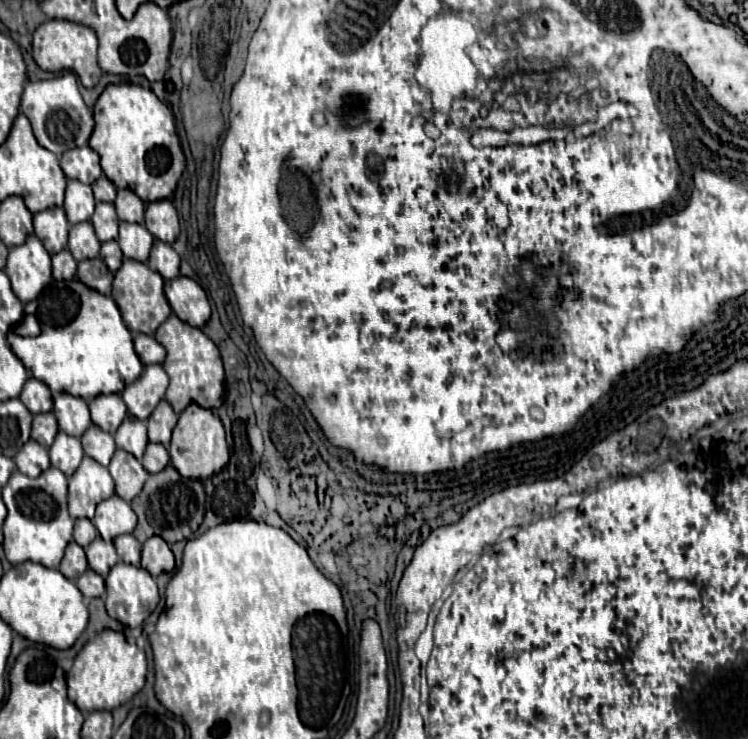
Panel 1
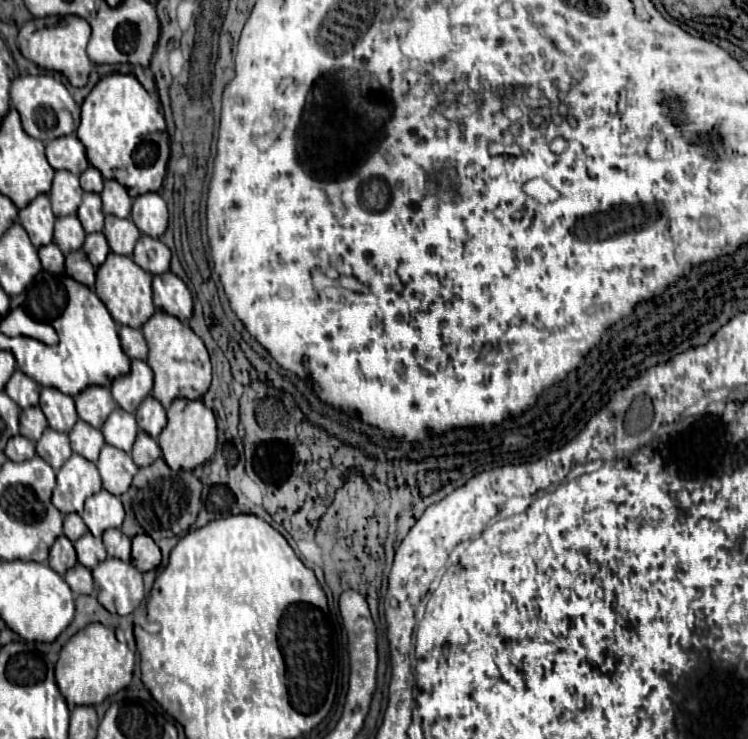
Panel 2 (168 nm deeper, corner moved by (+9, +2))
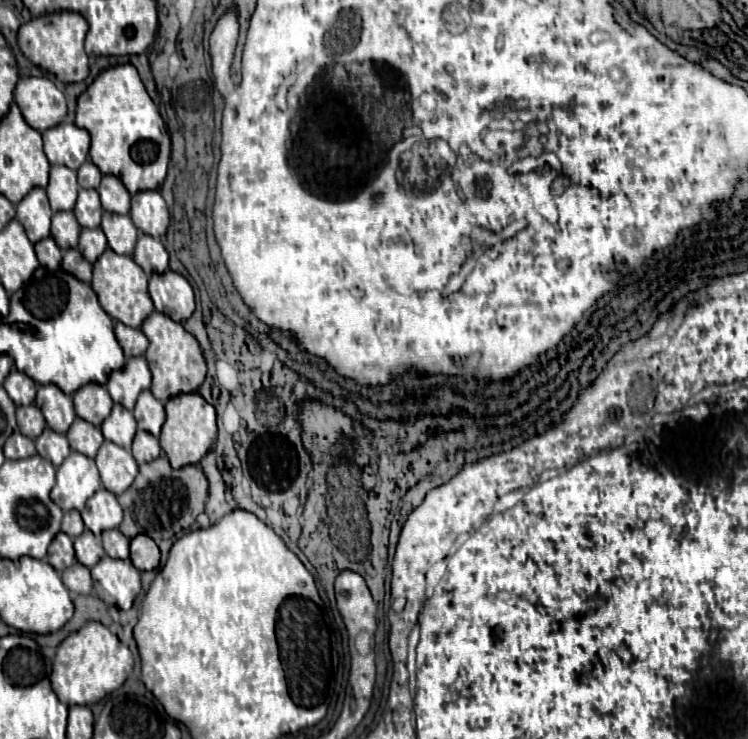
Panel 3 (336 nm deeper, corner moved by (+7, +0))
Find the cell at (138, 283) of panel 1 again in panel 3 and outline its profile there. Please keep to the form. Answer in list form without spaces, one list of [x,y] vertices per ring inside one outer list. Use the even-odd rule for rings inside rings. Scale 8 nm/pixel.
[[[106,249],[102,253],[102,257],[94,263],[94,277],[92,277],[90,285],[96,291],[104,311],[112,319],[122,321],[128,327],[140,327],[142,321],[154,311],[154,303],[148,295],[148,277],[134,263],[134,259],[130,255],[118,255],[118,253]]]

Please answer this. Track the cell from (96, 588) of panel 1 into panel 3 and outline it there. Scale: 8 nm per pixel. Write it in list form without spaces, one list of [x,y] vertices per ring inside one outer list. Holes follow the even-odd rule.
[[[74,563],[72,567],[68,567],[62,573],[62,581],[68,587],[68,591],[80,593],[80,595],[92,593],[92,587],[94,587],[92,577],[90,577],[90,569],[82,567],[82,563]]]

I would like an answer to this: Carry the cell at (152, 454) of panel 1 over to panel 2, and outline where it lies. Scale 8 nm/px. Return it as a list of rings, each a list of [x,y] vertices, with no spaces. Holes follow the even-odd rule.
[[[138,433],[132,447],[132,459],[136,461],[136,465],[146,467],[152,461],[156,461],[160,455],[162,455],[160,445],[152,437],[148,437],[148,433]]]

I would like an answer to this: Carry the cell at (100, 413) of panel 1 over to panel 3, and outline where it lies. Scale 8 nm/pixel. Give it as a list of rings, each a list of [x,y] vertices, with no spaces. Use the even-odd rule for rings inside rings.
[[[88,383],[86,387],[82,387],[82,391],[76,391],[72,401],[76,407],[76,415],[92,423],[94,427],[102,425],[102,421],[110,415],[114,405],[106,387],[98,383]]]

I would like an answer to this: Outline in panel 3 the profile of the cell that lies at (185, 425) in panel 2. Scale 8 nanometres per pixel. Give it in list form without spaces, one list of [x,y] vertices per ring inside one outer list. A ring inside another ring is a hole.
[[[182,393],[166,403],[166,423],[160,435],[160,447],[164,449],[174,469],[196,465],[212,449],[216,441],[216,409],[206,403],[198,393]]]

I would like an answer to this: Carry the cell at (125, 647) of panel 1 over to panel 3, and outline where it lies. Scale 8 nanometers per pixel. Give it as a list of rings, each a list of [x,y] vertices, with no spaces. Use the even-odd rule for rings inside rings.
[[[90,621],[82,629],[70,633],[58,647],[52,665],[52,689],[62,703],[72,705],[94,705],[108,693],[116,691],[126,677],[132,673],[134,657],[128,642],[135,642],[128,631],[121,638],[102,623]]]

